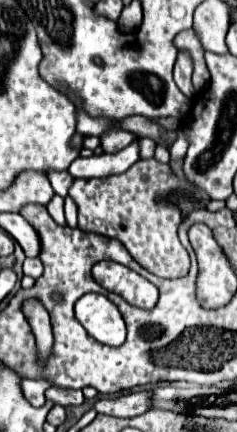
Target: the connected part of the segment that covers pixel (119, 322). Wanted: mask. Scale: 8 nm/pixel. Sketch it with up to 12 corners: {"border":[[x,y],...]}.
{"border":[[84,294],[76,318],[102,344],[126,340],[122,314],[104,294]]}

